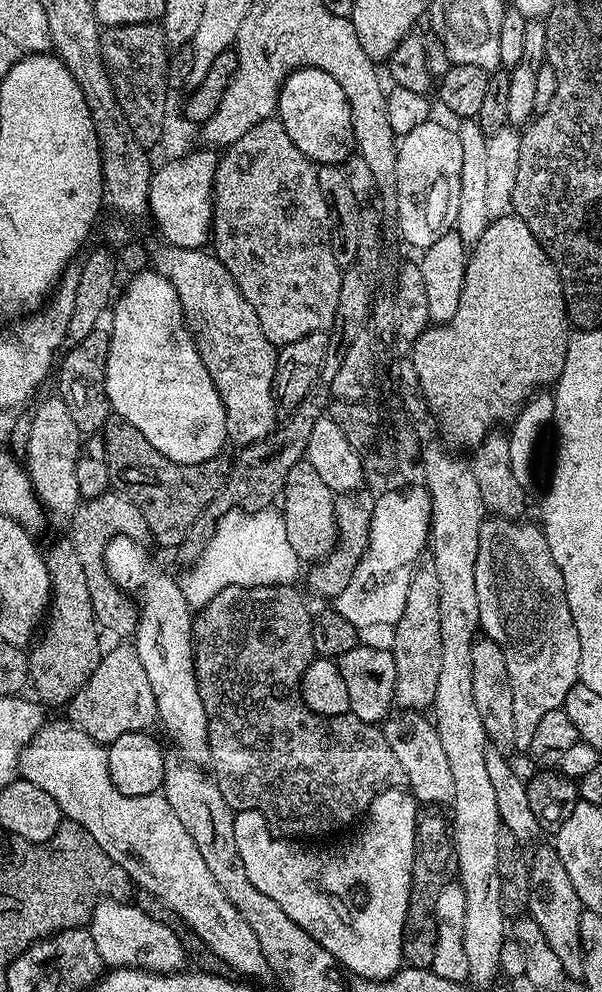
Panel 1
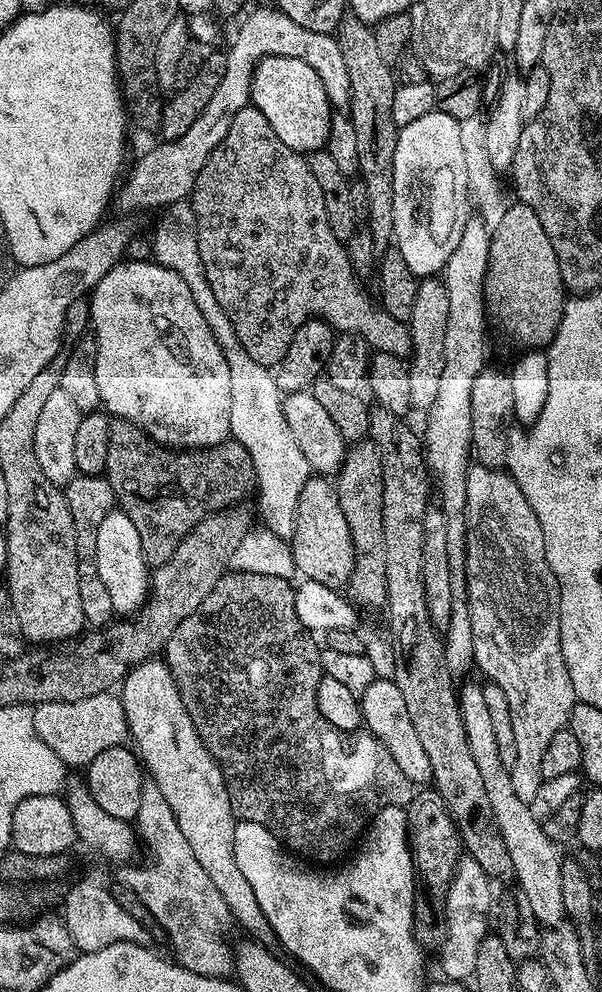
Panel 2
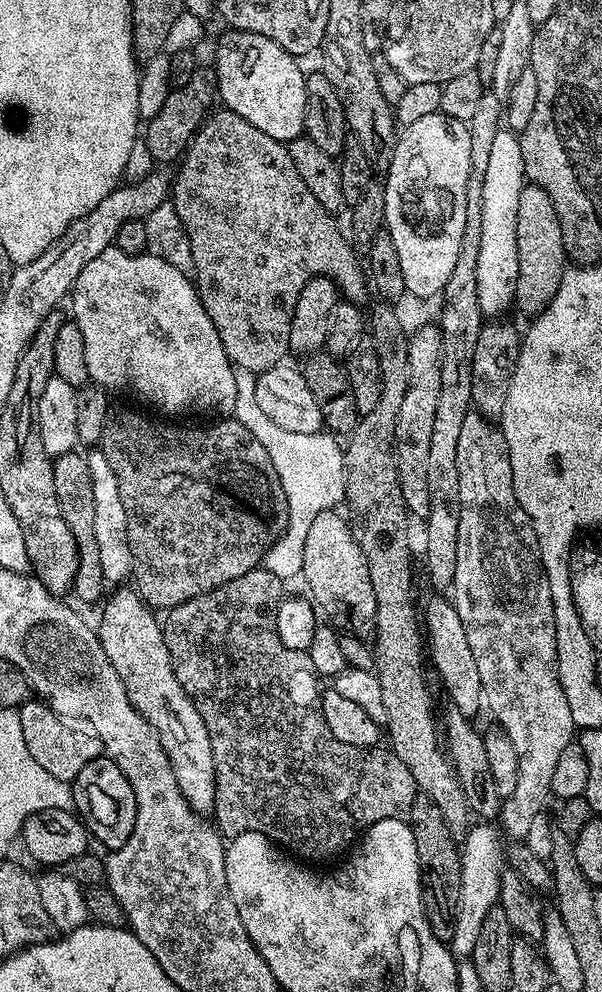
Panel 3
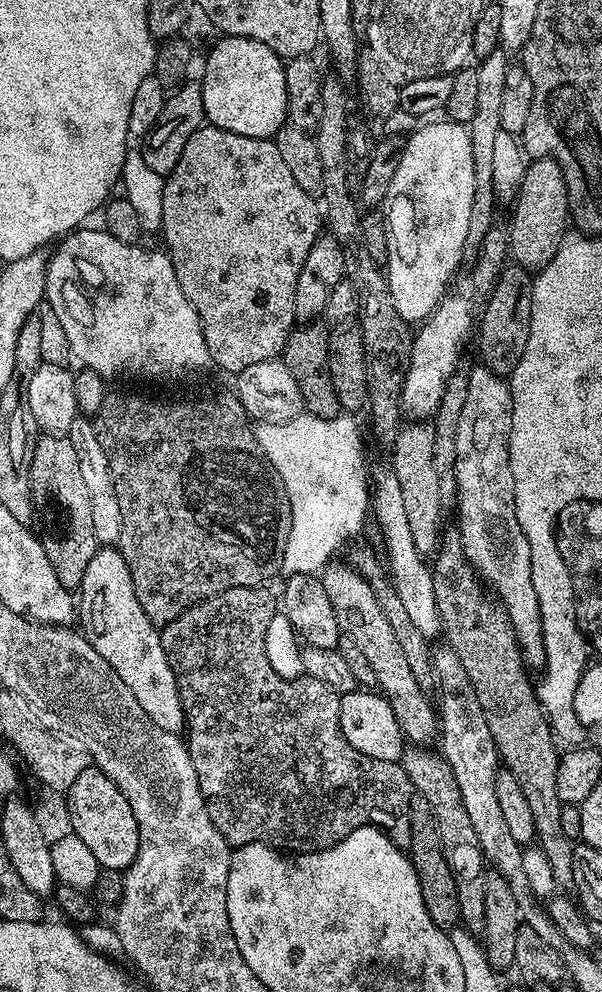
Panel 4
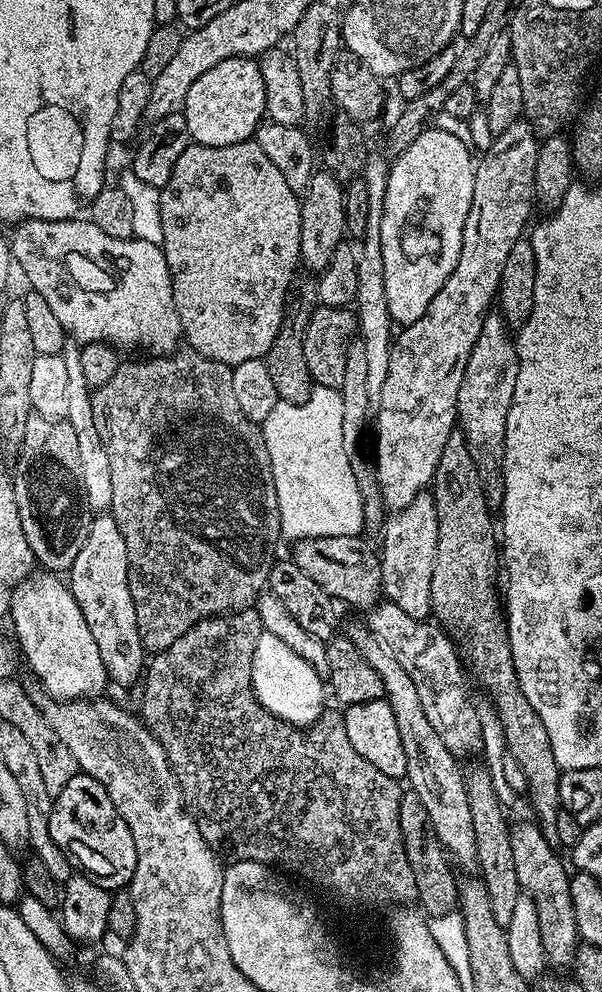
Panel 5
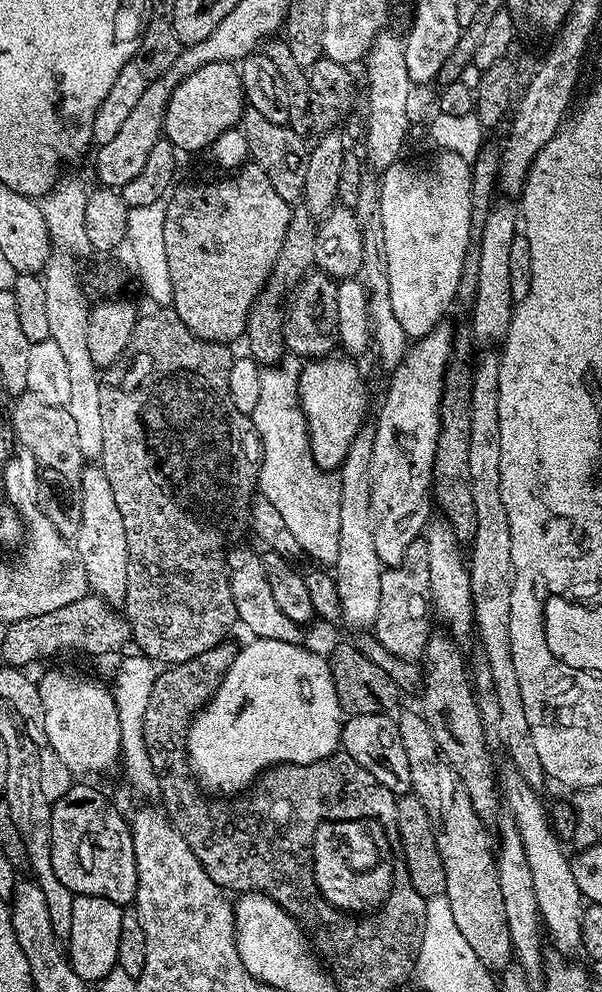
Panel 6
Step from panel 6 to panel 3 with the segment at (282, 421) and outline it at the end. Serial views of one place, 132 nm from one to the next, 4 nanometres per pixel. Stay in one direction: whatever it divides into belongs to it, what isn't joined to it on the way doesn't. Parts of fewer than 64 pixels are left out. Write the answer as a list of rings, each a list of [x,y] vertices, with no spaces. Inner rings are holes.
[[[236,368],[234,386],[238,386],[238,398],[234,418],[270,454],[270,462],[274,462],[274,470],[280,479],[285,500],[288,503],[288,521],[286,530],[268,548],[264,555],[262,567],[285,582],[299,577],[303,573],[302,550],[306,550],[306,534],[314,523],[314,518],[323,512],[331,512],[336,503],[344,500],[344,449],[341,441],[333,433],[321,430],[310,434],[306,442],[301,442],[290,430],[282,430],[275,422],[270,422],[266,414],[258,406],[258,398],[254,398],[254,386],[257,373]]]

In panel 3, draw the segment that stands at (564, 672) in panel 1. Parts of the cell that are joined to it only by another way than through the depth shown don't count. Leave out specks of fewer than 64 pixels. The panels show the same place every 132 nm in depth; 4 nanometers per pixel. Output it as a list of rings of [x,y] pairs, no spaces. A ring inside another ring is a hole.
[[[469,410],[462,421],[456,451],[458,466],[458,563],[454,566],[454,578],[450,589],[452,605],[462,618],[462,630],[466,630],[466,642],[474,653],[478,665],[478,678],[482,682],[482,700],[492,707],[495,723],[514,742],[514,754],[518,754],[518,786],[514,794],[503,801],[499,819],[513,837],[523,838],[530,830],[530,822],[545,811],[552,796],[554,766],[566,746],[574,742],[578,729],[570,714],[570,704],[562,690],[562,682],[556,665],[556,623],[554,602],[550,594],[550,582],[544,573],[538,534],[516,501],[514,478],[510,470],[510,450],[499,427],[489,417]]]

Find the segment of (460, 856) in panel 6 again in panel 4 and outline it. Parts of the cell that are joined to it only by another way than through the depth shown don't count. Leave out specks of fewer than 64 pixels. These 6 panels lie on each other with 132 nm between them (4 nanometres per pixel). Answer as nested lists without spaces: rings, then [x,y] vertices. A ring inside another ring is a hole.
[[[329,563],[322,573],[322,579],[326,586],[326,598],[330,598],[330,606],[334,610],[334,618],[338,618],[341,633],[350,637],[354,646],[362,650],[366,662],[370,662],[376,679],[375,687],[390,702],[390,710],[394,710],[394,718],[398,718],[405,741],[416,746],[431,745],[431,740],[433,743],[438,736],[438,712],[433,701],[419,688],[394,629],[383,614],[379,598],[368,580],[356,568],[336,563]]]

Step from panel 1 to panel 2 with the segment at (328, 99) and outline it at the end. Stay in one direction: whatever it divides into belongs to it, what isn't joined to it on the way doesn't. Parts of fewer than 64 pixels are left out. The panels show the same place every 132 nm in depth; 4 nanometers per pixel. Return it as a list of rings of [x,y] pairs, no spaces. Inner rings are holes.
[[[264,56],[252,71],[251,107],[266,114],[266,122],[286,146],[301,154],[321,151],[327,145],[330,134],[333,107],[328,101],[326,86],[314,70],[306,66],[302,58]]]

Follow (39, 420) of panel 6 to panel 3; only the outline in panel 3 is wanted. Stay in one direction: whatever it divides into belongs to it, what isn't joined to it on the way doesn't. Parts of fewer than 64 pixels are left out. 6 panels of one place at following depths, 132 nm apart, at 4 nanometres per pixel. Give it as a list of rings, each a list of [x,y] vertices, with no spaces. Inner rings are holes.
[[[73,450],[53,459],[54,494],[58,494],[58,506],[62,506],[62,518],[66,518],[66,526],[70,526],[70,534],[74,534],[74,542],[78,550],[78,570],[72,583],[71,595],[77,596],[84,604],[92,604],[105,595],[106,573],[102,570],[100,540],[94,538],[94,486],[90,478],[90,466],[87,455],[79,456],[78,453],[79,451]]]

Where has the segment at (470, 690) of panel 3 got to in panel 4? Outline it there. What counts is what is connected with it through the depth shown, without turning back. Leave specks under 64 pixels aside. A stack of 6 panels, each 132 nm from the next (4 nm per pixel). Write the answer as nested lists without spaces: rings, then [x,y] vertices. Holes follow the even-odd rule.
[[[391,470],[380,472],[370,480],[370,492],[374,497],[374,514],[384,535],[384,548],[388,551],[386,566],[390,571],[390,584],[402,600],[403,608],[410,614],[410,621],[424,637],[434,638],[441,635],[438,618],[438,602],[434,598],[434,578],[429,561],[414,546],[410,535],[410,522],[406,519],[406,506],[402,506],[402,490],[398,487],[396,473]]]

